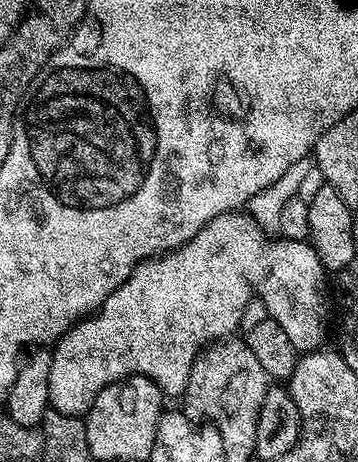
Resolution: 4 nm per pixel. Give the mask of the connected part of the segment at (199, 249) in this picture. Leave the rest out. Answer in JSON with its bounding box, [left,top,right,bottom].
[48,212,327,416]

